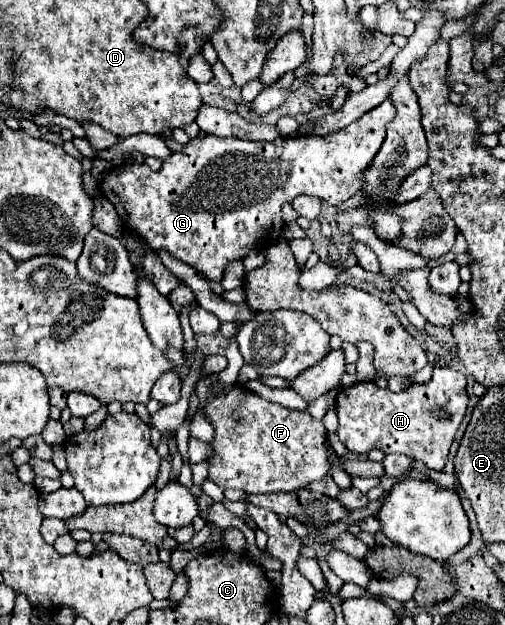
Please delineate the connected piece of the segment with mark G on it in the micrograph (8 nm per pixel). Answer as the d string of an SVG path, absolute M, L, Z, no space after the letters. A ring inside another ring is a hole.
M387 98L357 122L327 136L289 136L273 142L249 142L217 136L191 138L181 150L171 152L171 156L163 160L159 172L153 172L147 164L137 162L115 166L107 178L103 178L101 192L109 202L113 202L125 228L145 236L153 250L165 248L175 258L197 268L205 278L219 282L229 262L245 258L253 248L263 250L281 236L281 208L295 196L317 196L333 206L339 206L341 202L349 200L349 196L355 196L363 184L361 172L381 148L385 126L395 118L395 114L395 104L391 104Z

